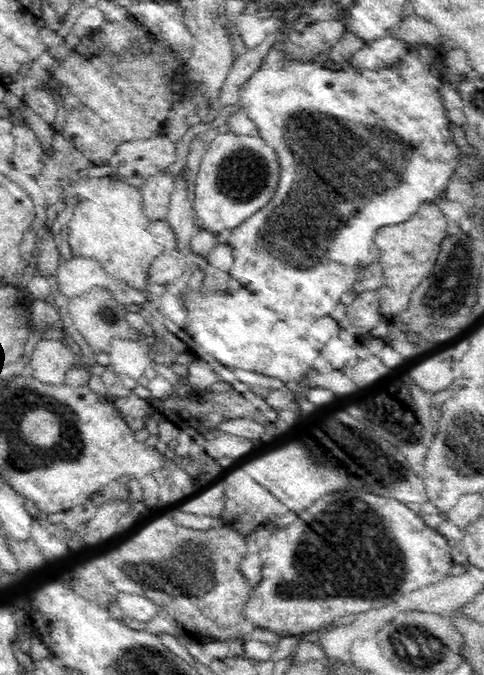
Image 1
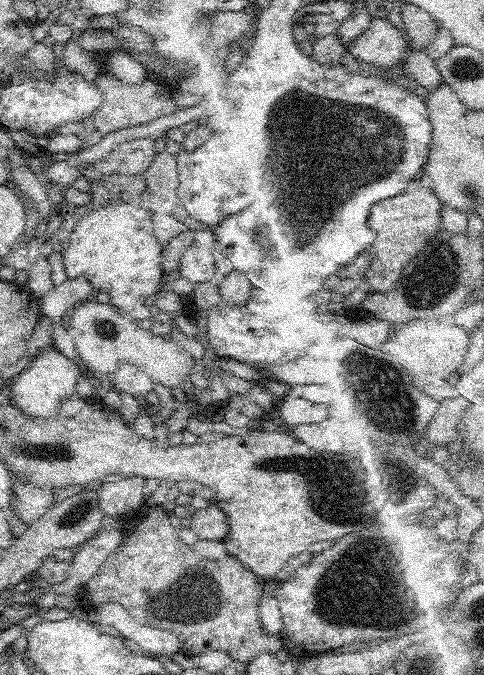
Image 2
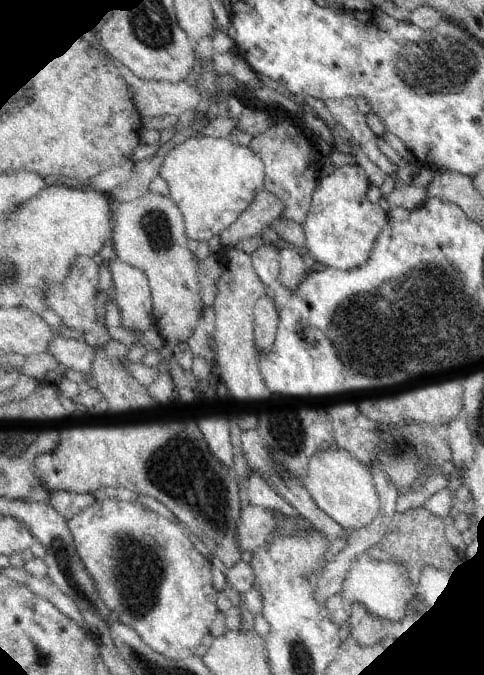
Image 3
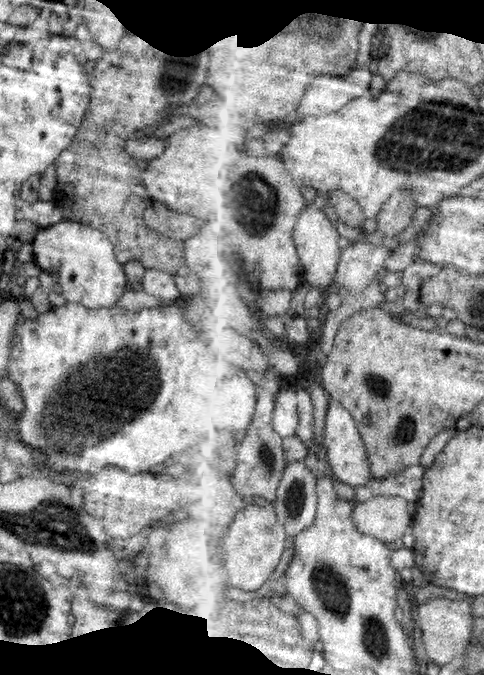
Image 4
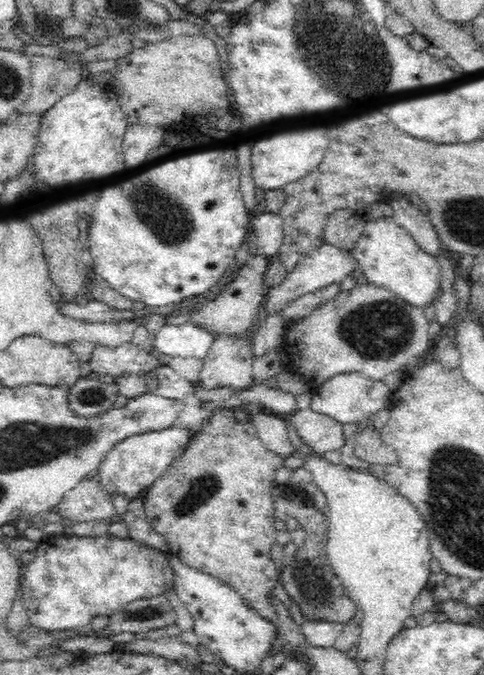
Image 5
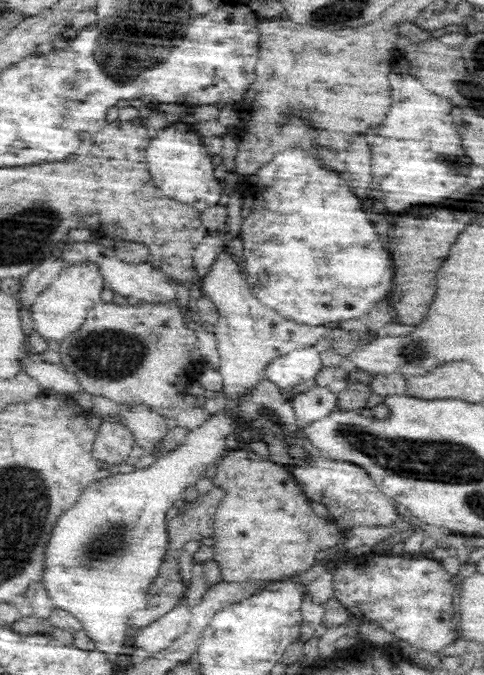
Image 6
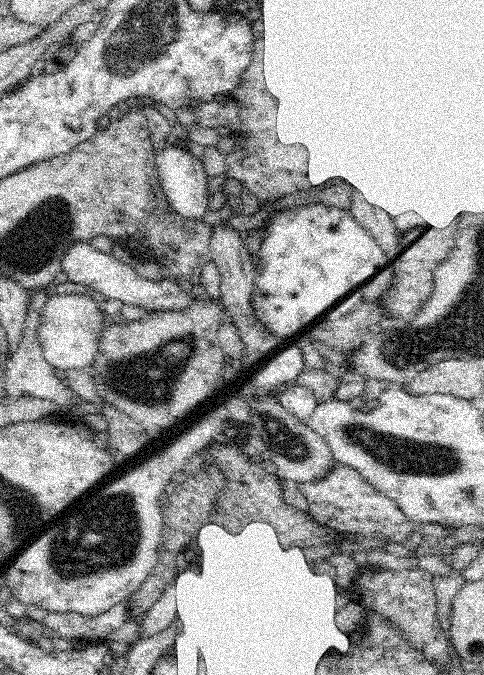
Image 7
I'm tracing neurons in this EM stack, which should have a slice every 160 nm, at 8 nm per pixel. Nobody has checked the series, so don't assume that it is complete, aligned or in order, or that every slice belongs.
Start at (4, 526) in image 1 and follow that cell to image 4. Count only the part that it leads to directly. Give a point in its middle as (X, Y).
(328, 94)

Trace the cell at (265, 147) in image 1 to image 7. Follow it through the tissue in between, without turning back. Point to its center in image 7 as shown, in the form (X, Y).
(185, 181)

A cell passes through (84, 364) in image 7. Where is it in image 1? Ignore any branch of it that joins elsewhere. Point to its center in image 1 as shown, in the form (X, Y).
(122, 229)

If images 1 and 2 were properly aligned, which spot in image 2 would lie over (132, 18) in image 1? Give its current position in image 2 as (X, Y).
(132, 16)

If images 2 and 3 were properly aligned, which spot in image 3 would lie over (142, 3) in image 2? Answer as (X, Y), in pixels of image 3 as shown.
(434, 54)

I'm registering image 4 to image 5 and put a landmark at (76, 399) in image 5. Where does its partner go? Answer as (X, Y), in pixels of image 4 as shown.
(296, 514)

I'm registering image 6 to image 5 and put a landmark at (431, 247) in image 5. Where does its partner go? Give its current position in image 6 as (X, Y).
(47, 266)

